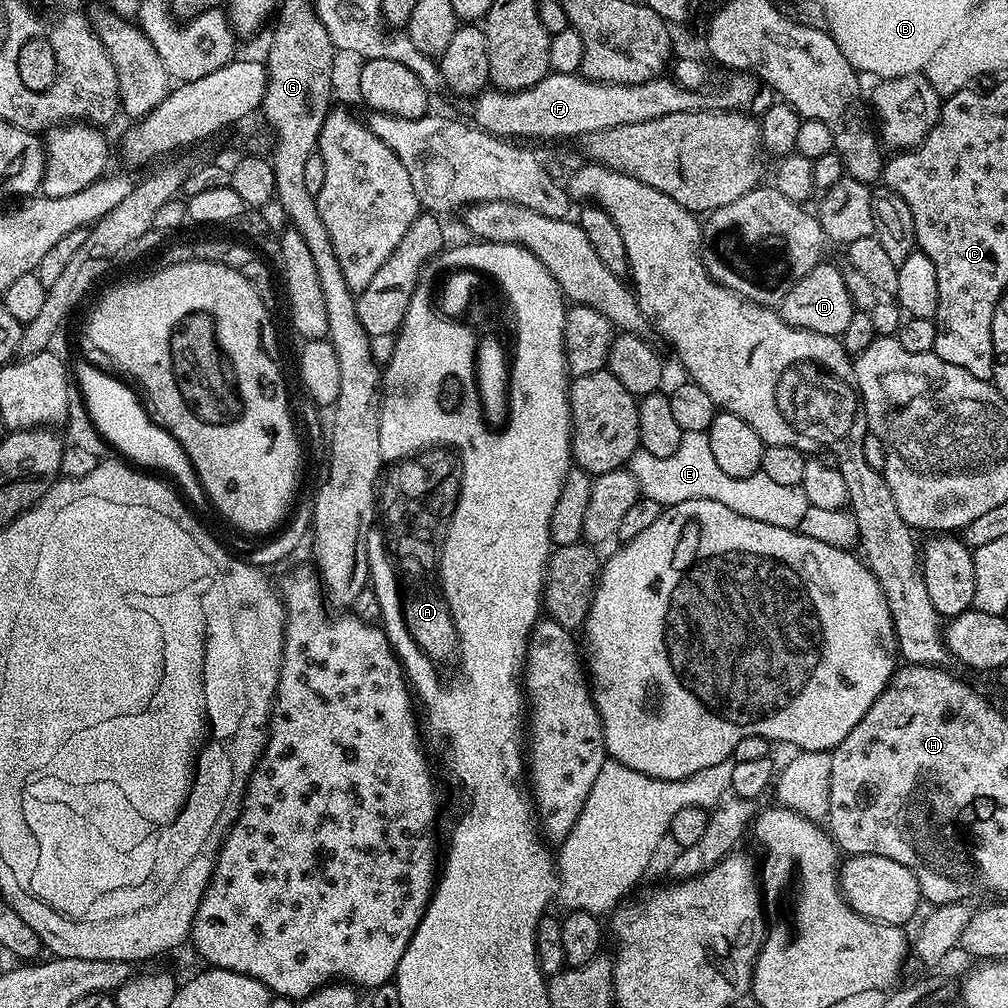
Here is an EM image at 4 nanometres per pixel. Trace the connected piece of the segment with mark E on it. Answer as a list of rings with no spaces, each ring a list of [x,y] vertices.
[[[686,432],[678,451],[670,454],[670,458],[654,458],[654,454],[637,450],[626,468],[639,482],[641,493],[662,506],[687,500],[713,500],[722,502],[722,506],[730,506],[734,514],[793,530],[799,529],[802,516],[809,506],[803,488],[781,486],[779,482],[766,478],[764,472],[758,471],[747,478],[730,478],[730,474],[720,469],[714,459],[707,432]]]

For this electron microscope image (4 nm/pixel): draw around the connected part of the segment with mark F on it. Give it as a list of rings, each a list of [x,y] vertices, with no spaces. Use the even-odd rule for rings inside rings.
[[[552,72],[549,75],[543,76],[538,83],[534,86],[530,86],[526,90],[521,92],[502,92],[499,90],[485,90],[475,97],[474,103],[476,105],[472,108],[472,116],[474,119],[475,127],[479,128],[481,132],[491,132],[493,136],[501,138],[518,138],[514,136],[521,136],[524,140],[560,140],[563,136],[573,136],[573,138],[579,138],[587,134],[588,132],[597,132],[598,130],[606,130],[607,128],[613,128],[614,126],[622,126],[623,124],[633,124],[639,120],[653,120],[659,116],[665,116],[671,112],[690,112],[697,107],[696,99],[698,99],[697,93],[687,92],[686,89],[681,88],[679,84],[673,82],[668,78],[657,78],[655,80],[648,80],[644,84],[606,84],[598,80],[585,80],[579,75],[567,76],[566,74],[558,74]]]

